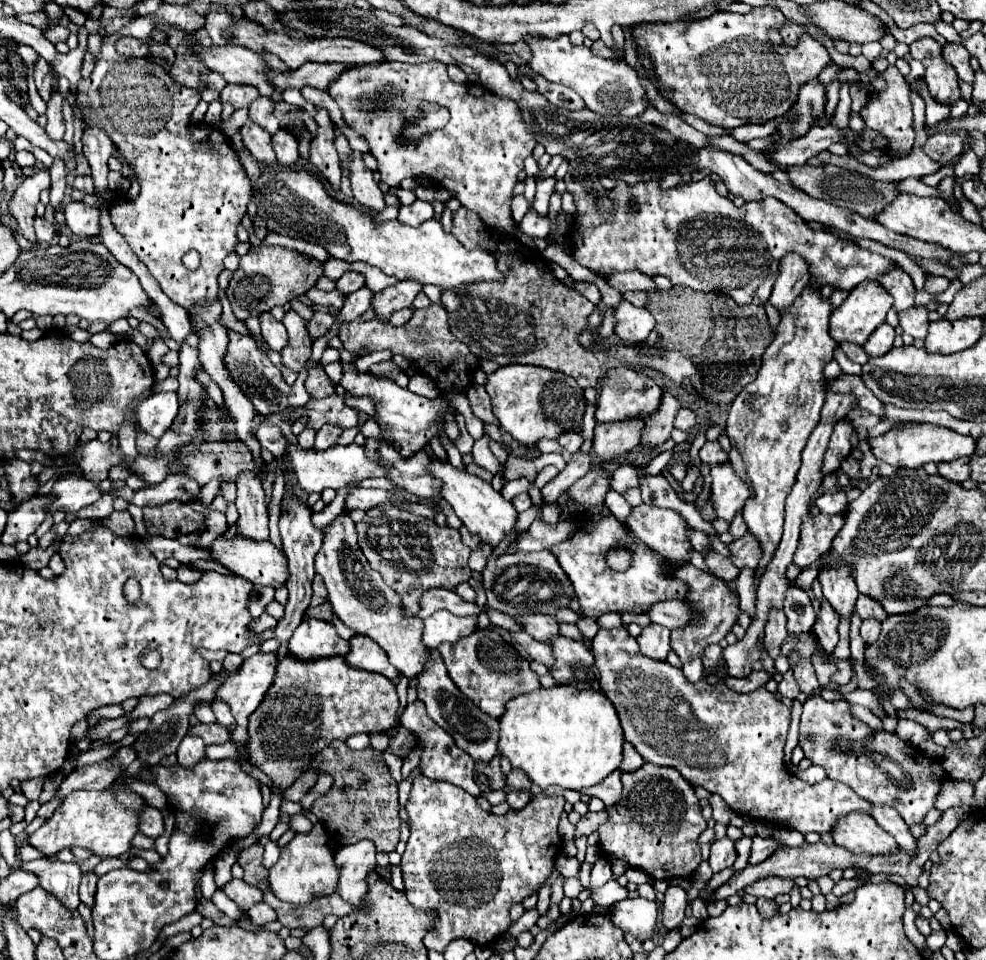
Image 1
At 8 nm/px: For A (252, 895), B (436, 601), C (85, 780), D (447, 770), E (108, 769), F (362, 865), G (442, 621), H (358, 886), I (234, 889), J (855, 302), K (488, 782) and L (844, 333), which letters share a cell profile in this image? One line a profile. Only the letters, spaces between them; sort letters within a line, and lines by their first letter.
A I
B
C E
D
F H
G
J L
K

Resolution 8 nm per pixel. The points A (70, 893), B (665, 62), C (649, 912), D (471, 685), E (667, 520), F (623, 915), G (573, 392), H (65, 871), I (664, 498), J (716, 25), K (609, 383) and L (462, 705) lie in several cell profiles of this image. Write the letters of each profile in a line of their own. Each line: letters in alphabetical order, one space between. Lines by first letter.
A H
B J
C F
D
E
G
I
K
L

